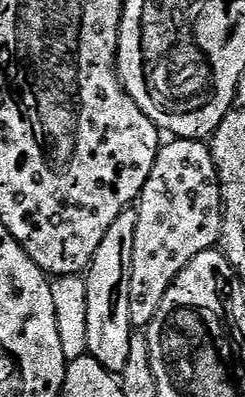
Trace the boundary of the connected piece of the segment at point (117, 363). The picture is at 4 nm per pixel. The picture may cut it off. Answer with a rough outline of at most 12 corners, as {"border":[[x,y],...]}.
{"border":[[136,210],[123,211],[87,271],[87,352],[128,364]]}

